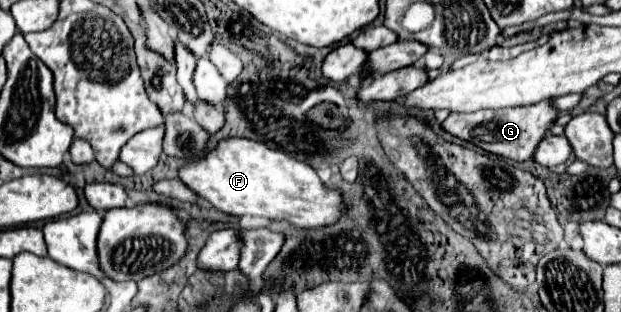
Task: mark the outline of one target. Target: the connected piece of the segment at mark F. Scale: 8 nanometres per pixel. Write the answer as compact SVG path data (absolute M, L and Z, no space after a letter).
M241 137L221 141L205 159L179 169L179 179L223 213L285 221L299 229L335 225L349 209L343 191L329 189L305 161L289 157L281 149L271 149L265 143Z

